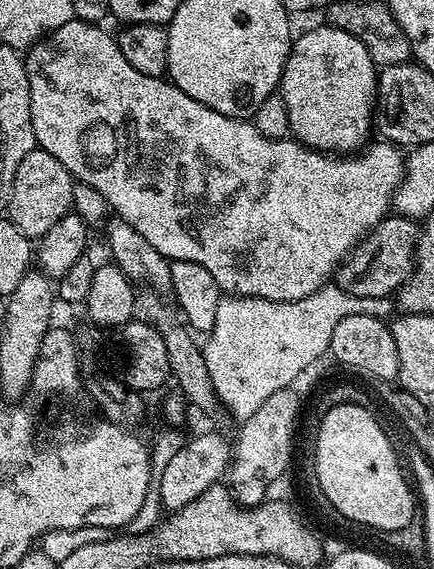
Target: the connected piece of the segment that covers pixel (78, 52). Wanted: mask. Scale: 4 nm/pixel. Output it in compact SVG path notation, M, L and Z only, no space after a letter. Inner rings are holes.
M72 20L25 51L34 141L41 149L56 156L56 160L68 168L74 179L88 184L88 188L96 188L96 192L108 200L111 211L132 224L132 228L136 228L136 232L140 232L140 236L144 236L144 240L148 240L148 244L152 244L152 248L156 248L156 252L160 252L167 260L192 260L192 264L200 264L212 272L220 290L230 296L263 298L273 302L304 300L304 296L312 296L312 292L327 285L337 275L339 266L359 240L377 228L383 218L391 213L394 193L406 170L403 151L393 142L378 140L375 146L367 145L357 156L335 156L330 152L313 150L311 146L304 146L290 136L280 140L260 136L253 121L224 116L192 100L192 96L180 92L180 88L165 77L142 75L125 60L124 53L118 47L117 37L102 29L106 28L93 22Z

